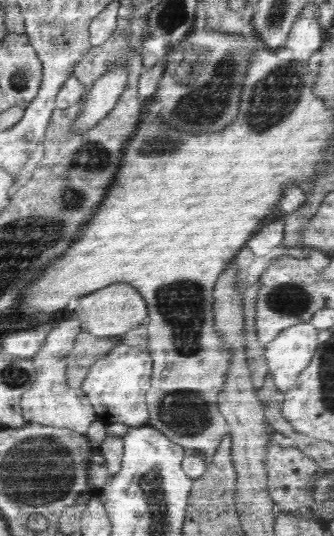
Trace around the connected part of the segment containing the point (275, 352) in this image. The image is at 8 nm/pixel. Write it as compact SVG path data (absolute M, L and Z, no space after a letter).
M310 321L281 331L266 347L268 373L280 391L290 389L308 367L318 345L316 326Z

